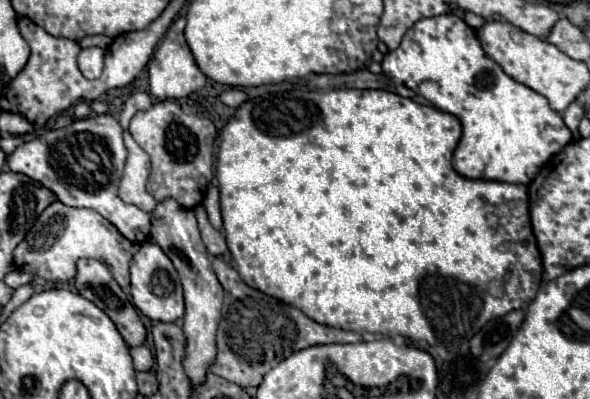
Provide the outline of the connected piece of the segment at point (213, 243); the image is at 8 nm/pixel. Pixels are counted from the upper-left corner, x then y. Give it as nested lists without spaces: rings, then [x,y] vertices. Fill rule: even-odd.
[[[203,204],[195,206],[195,208],[193,208],[193,212],[195,212],[197,220],[199,220],[201,238],[203,238],[205,246],[207,246],[207,252],[209,252],[211,256],[221,256],[221,254],[227,250],[227,244],[225,244],[223,234],[221,234],[219,230],[215,230],[215,228],[209,224],[209,220],[207,220],[207,212],[205,212]]]

